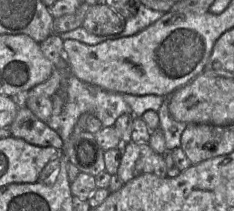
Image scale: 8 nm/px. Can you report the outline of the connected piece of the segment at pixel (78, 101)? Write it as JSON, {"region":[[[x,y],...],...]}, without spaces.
{"region":[[[65,74],[65,83],[62,92],[51,97],[53,101],[53,112],[46,124],[55,130],[63,142],[68,142],[78,119],[84,113],[90,113],[98,118],[103,127],[114,126],[117,118],[123,114],[131,113],[135,117],[142,117],[144,112],[152,110],[158,113],[159,129],[162,130],[165,138],[165,145],[168,151],[181,147],[181,135],[187,123],[174,120],[169,113],[169,97],[159,95],[137,96],[132,94],[120,94],[104,90],[95,85],[86,83],[77,77]]]}

